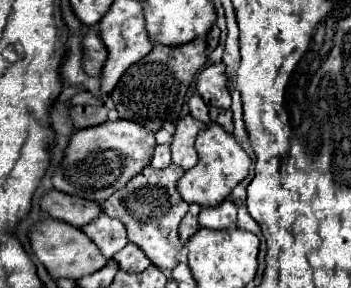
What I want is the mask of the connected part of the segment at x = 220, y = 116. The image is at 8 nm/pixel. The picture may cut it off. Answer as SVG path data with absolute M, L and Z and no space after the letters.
M210 107L210 117L212 117L212 121L220 123L224 129L228 129L228 131L234 129L234 123L232 123L232 111L230 111L230 109Z

